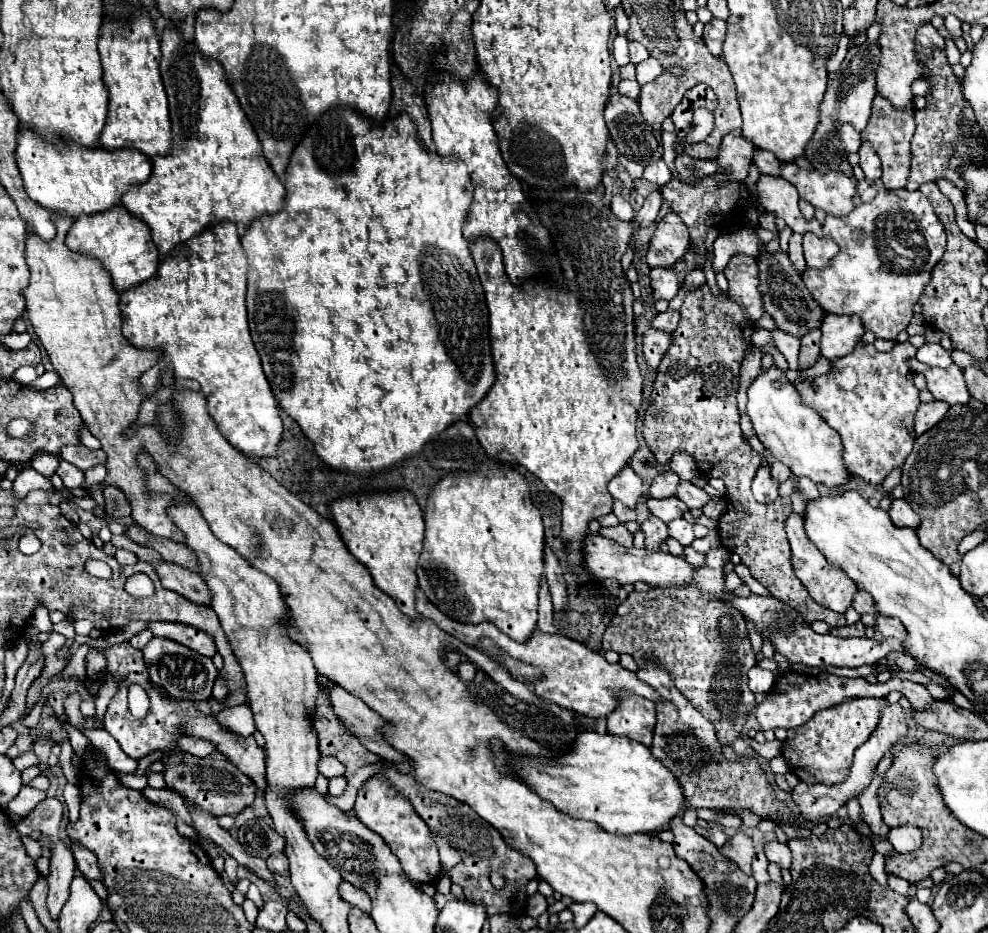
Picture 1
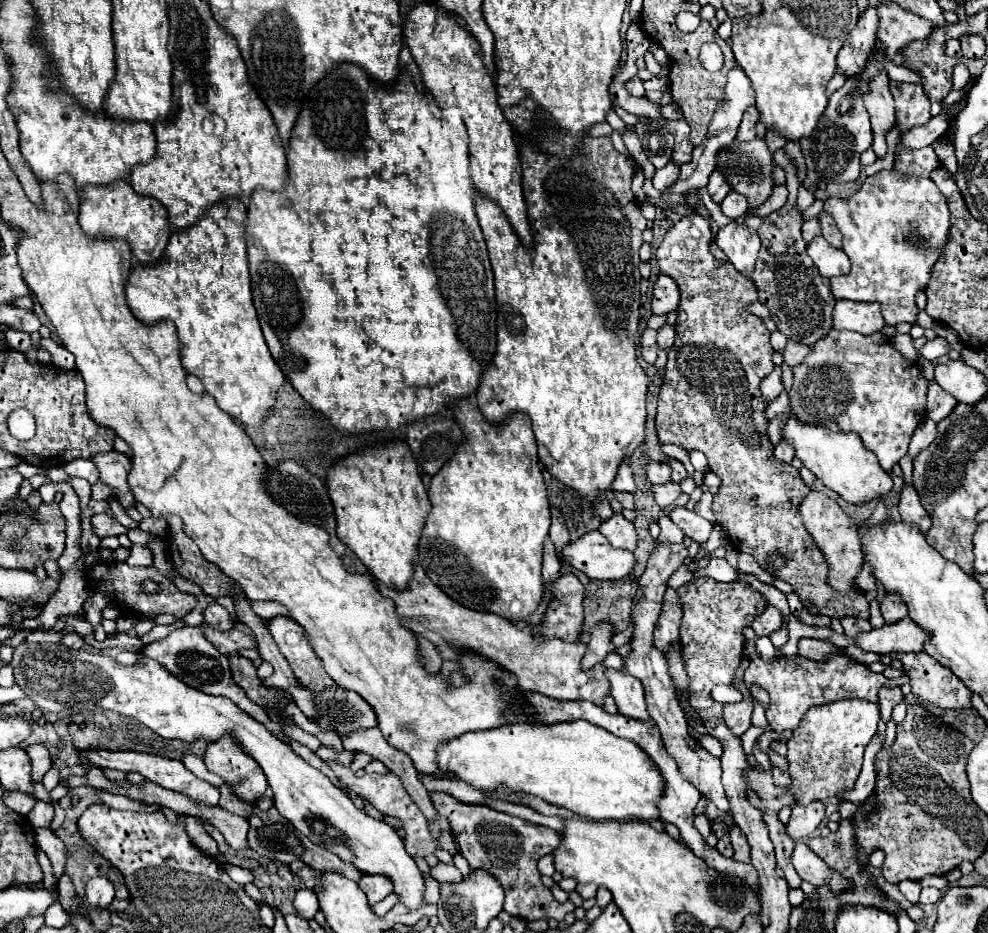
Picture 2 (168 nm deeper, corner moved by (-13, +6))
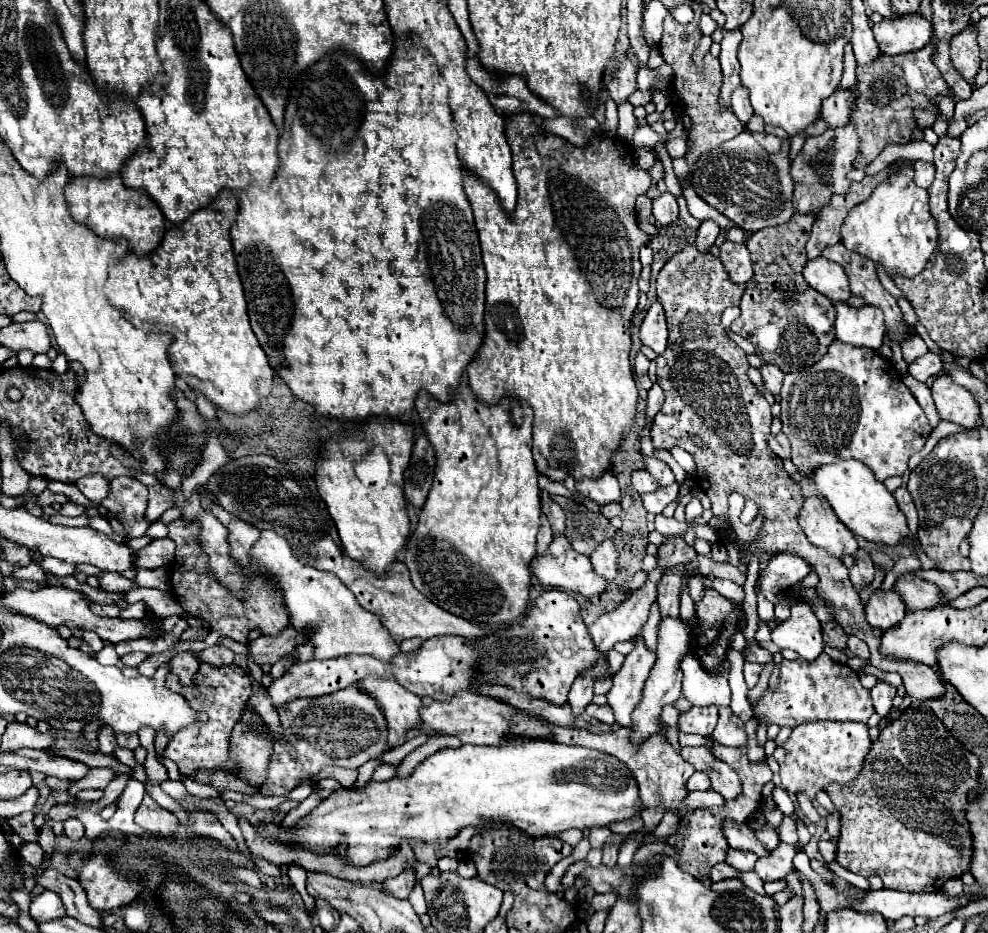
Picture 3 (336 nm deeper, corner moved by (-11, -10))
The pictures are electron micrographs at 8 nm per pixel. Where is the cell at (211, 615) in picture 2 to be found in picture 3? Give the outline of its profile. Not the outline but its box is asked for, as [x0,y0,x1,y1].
[199,644,233,666]

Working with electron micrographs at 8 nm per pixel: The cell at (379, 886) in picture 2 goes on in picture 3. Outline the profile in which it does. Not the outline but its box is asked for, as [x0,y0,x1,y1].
[383,870,415,900]

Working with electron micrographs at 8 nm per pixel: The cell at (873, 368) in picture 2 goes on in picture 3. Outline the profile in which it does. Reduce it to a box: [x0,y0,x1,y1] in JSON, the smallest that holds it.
[781,340,931,482]

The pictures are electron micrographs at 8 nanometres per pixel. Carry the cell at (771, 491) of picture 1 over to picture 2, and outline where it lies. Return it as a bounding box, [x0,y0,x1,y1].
[775,440,795,464]

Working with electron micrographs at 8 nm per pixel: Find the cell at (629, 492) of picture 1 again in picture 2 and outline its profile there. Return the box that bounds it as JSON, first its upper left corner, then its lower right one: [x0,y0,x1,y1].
[611,462,635,492]

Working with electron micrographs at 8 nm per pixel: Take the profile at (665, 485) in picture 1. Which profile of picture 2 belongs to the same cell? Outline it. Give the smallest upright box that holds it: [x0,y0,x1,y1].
[645,462,671,484]

